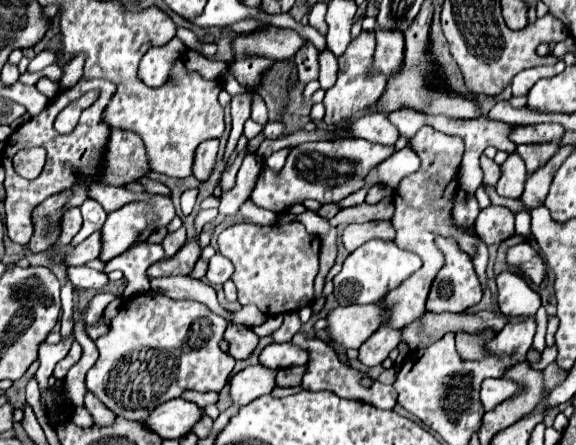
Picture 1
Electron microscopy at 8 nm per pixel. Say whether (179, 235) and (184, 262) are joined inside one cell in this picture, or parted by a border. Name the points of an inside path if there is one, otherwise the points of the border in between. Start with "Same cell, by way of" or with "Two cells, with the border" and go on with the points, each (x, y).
Two cells, with the border (167, 257), (173, 257), (174, 254), (177, 254), (178, 250), (180, 250), (180, 248), (184, 246), (184, 244), (187, 244), (187, 242)

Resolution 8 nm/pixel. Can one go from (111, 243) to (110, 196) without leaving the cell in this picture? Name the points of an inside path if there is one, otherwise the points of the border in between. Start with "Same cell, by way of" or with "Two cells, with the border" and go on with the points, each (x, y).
Two cells, with the border (107, 213), (116, 211), (118, 208), (124, 207), (129, 203), (135, 202), (136, 200), (143, 200), (145, 199), (146, 194)

